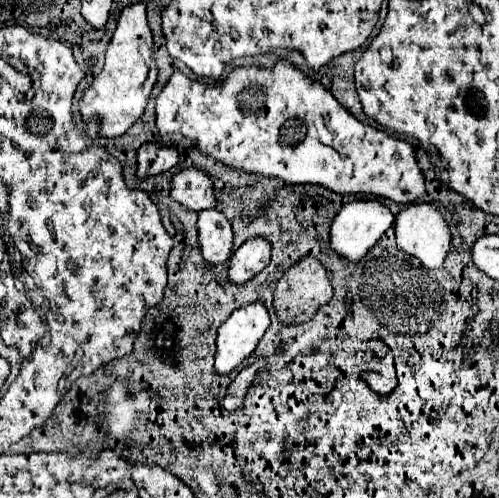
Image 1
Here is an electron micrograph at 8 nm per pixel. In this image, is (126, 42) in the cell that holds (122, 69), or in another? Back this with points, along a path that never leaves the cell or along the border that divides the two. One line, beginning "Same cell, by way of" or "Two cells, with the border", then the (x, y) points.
Same cell, by way of (128, 56)

